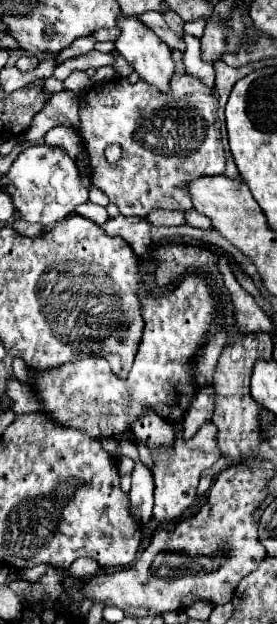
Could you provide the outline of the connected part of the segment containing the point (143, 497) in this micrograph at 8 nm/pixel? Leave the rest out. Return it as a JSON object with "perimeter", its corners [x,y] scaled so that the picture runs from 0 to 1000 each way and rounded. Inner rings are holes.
{"perimeter":[[[491,739],[477,755],[477,784],[469,784],[469,819],[484,832],[513,841],[549,832],[549,806],[556,806],[556,768],[542,752]]]}

